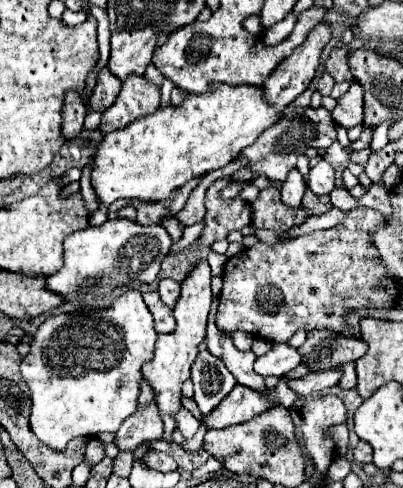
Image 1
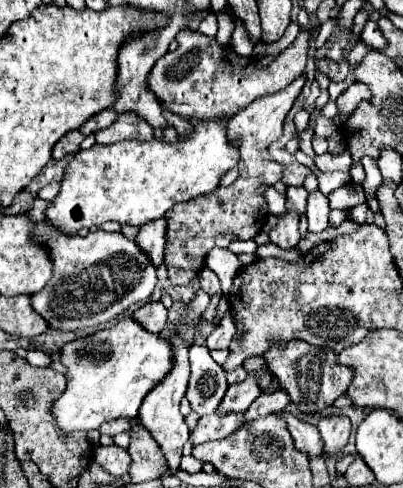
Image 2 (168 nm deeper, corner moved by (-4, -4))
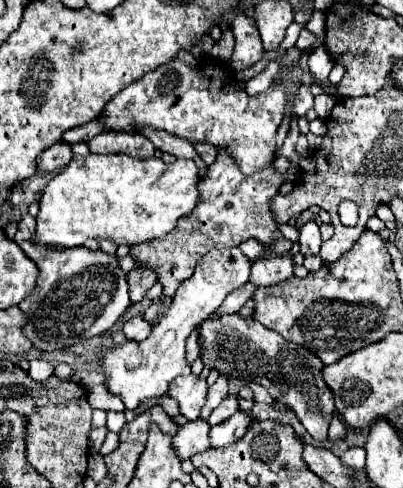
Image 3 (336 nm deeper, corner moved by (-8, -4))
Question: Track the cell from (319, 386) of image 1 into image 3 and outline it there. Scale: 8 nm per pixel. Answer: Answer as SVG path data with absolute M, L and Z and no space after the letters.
M236 412L236 416L230 416L228 420L224 420L222 424L212 426L212 448L222 448L228 446L236 440L240 440L240 436L244 436L250 428L250 424L256 418L248 412Z

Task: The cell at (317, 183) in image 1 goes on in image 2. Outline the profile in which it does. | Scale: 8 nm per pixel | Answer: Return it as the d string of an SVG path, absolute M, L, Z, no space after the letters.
M318 190L312 192L308 196L308 210L306 210L306 218L308 218L308 232L322 232L328 228L328 198L324 194L320 194Z

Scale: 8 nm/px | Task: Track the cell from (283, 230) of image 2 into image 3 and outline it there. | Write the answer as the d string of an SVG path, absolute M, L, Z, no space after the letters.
M270 252L270 256L258 258L252 262L252 274L250 274L252 284L272 286L272 284L286 280L286 276L292 276L292 254L290 252L286 254Z

